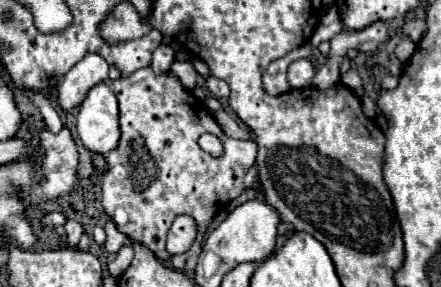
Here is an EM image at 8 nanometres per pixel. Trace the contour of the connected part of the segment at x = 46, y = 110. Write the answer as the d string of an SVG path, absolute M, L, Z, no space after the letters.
M32 92L32 96L34 97L34 101L38 106L40 114L47 128L54 134L59 133L63 127L63 123L61 121L59 113L56 111L55 108L51 106L48 97L46 97L42 93L34 92Z

